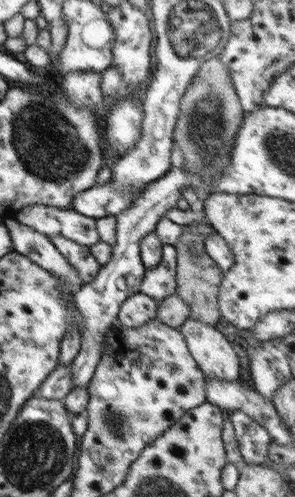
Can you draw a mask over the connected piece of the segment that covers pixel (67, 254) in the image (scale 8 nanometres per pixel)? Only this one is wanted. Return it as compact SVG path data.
M62 235L50 237L50 239L51 243L58 249L58 252L74 267L74 271L78 273L78 277L84 281L84 284L94 280L103 265L100 265L96 258L91 255L89 247L79 245L70 239L65 239Z

